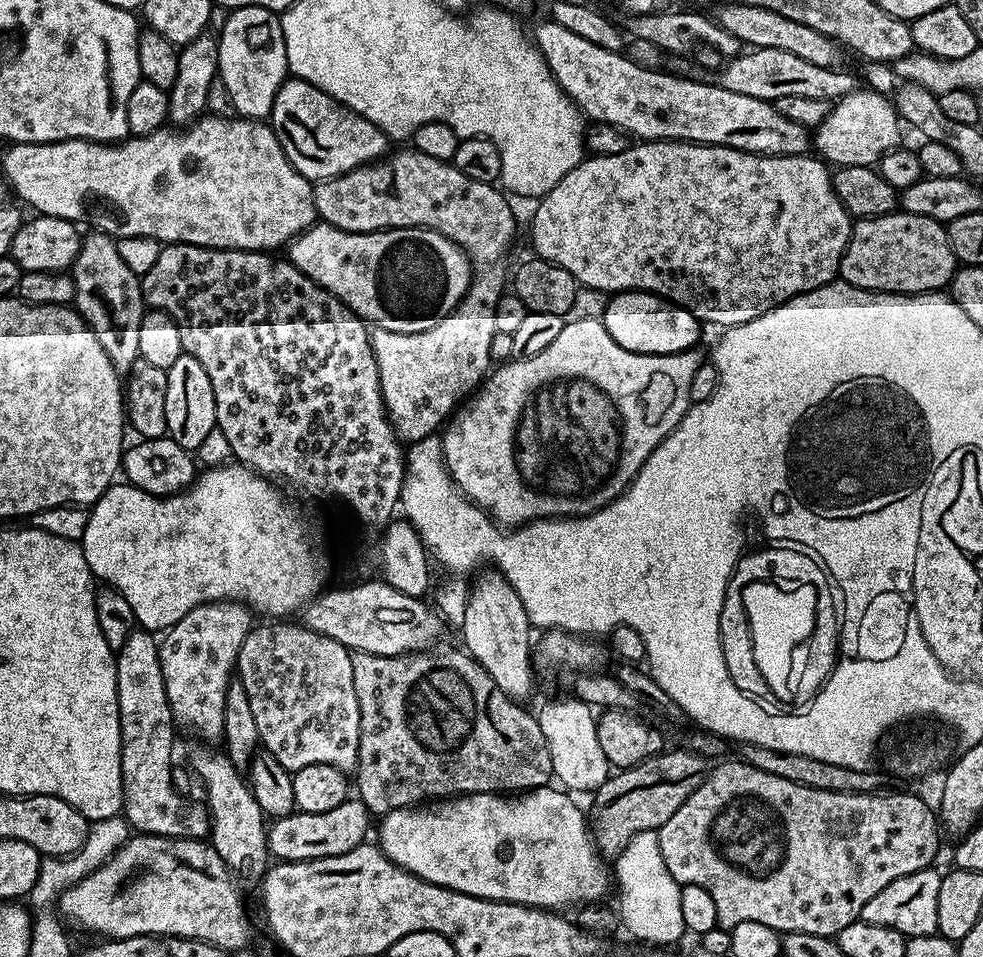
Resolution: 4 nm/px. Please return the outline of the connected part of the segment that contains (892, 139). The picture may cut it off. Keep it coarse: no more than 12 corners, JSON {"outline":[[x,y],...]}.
{"outline":[[887,95],[831,105],[814,148],[832,166],[876,166],[901,143]]}

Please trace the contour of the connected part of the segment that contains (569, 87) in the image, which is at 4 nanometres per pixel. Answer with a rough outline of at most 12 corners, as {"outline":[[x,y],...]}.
{"outline":[[551,18],[534,43],[589,121],[637,141],[802,156],[809,129],[596,46]]}

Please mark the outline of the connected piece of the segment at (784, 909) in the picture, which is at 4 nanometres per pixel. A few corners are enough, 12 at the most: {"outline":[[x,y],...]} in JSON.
{"outline":[[736,758],[658,829],[719,927],[836,937],[929,867],[920,796]]}

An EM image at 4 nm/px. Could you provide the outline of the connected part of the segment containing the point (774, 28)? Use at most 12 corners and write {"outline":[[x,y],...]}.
{"outline":[[722,5],[714,19],[749,49],[787,50],[839,68],[835,40],[762,6]]}

